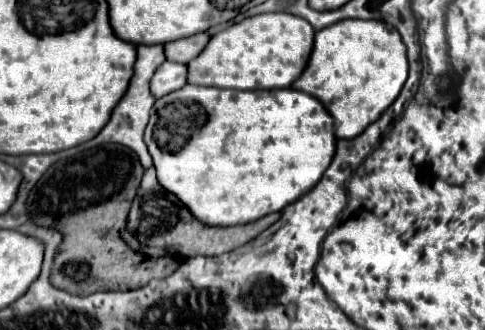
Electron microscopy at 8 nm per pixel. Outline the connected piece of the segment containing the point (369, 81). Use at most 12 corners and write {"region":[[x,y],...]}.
{"region":[[353,18],[315,32],[293,88],[355,138],[395,102],[401,34]]}

